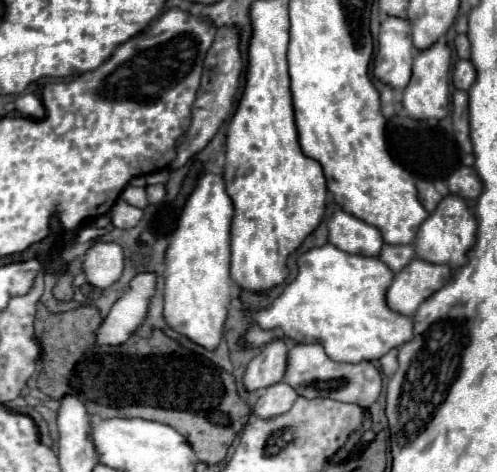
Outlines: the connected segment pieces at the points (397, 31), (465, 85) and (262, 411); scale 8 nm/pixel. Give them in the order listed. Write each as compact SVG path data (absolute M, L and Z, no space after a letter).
M386 17L380 25L378 55L374 61L374 73L378 79L394 89L404 89L410 81L410 69L414 63L414 43L410 33L410 19Z
M460 59L456 63L456 69L454 69L454 87L462 89L462 91L468 91L474 81L476 81L476 73L474 73L472 61Z
M280 381L278 385L270 385L262 391L260 399L256 401L254 417L270 419L280 413L286 413L296 399L298 399L298 393L294 393L294 389L286 385L286 381Z

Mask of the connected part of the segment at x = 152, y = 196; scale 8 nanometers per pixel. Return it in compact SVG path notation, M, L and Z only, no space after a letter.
M160 183L160 185L148 185L146 193L148 193L150 203L160 203L164 199L164 195L166 195L166 185L164 183Z

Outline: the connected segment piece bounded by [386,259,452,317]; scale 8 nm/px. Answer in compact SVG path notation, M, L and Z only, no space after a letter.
M414 259L394 277L386 293L388 307L412 317L420 303L446 283L450 271L452 269L448 265L434 265L422 259Z

